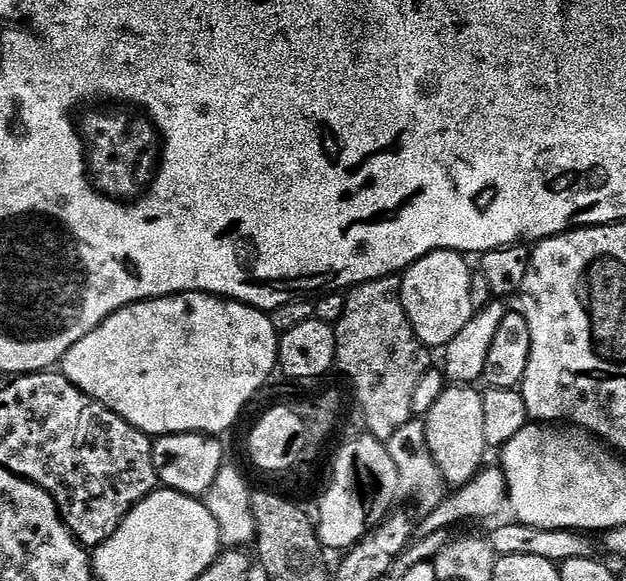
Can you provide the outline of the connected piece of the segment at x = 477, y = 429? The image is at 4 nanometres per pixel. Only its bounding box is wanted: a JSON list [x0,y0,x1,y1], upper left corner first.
[422,386,488,488]

